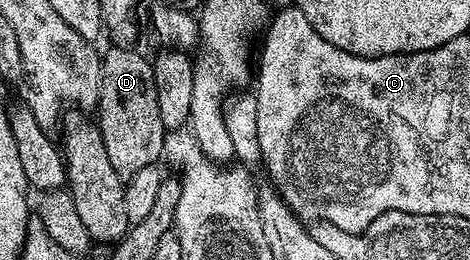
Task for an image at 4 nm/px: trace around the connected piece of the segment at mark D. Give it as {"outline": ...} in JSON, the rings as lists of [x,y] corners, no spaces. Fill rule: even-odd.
{"outline":[[[125,45],[110,46],[109,52],[104,52],[101,61],[101,101],[99,104],[99,112],[101,111],[101,119],[99,118],[99,126],[101,128],[101,136],[103,137],[103,145],[107,149],[107,161],[111,161],[111,165],[115,168],[115,173],[119,173],[122,181],[127,181],[131,177],[135,177],[135,173],[139,173],[139,169],[147,169],[154,166],[162,158],[165,149],[166,129],[163,125],[163,117],[159,117],[159,101],[155,97],[155,77],[153,76],[153,64],[147,58],[144,59],[139,52],[133,51],[137,49],[130,49]]]}

